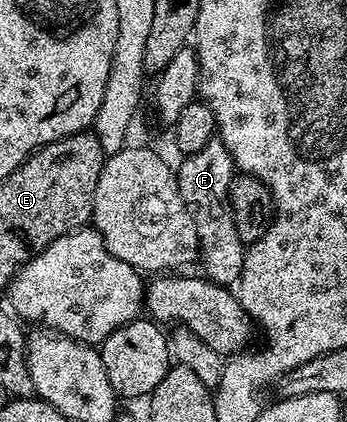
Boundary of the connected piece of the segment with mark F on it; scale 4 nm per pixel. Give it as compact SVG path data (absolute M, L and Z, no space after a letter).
M216 138L209 142L197 154L183 156L177 164L179 177L179 197L187 203L193 222L197 226L199 239L199 260L203 269L202 275L214 284L235 286L239 283L239 275L243 269L245 245L237 234L237 226L231 213L229 188L237 169L223 141Z

